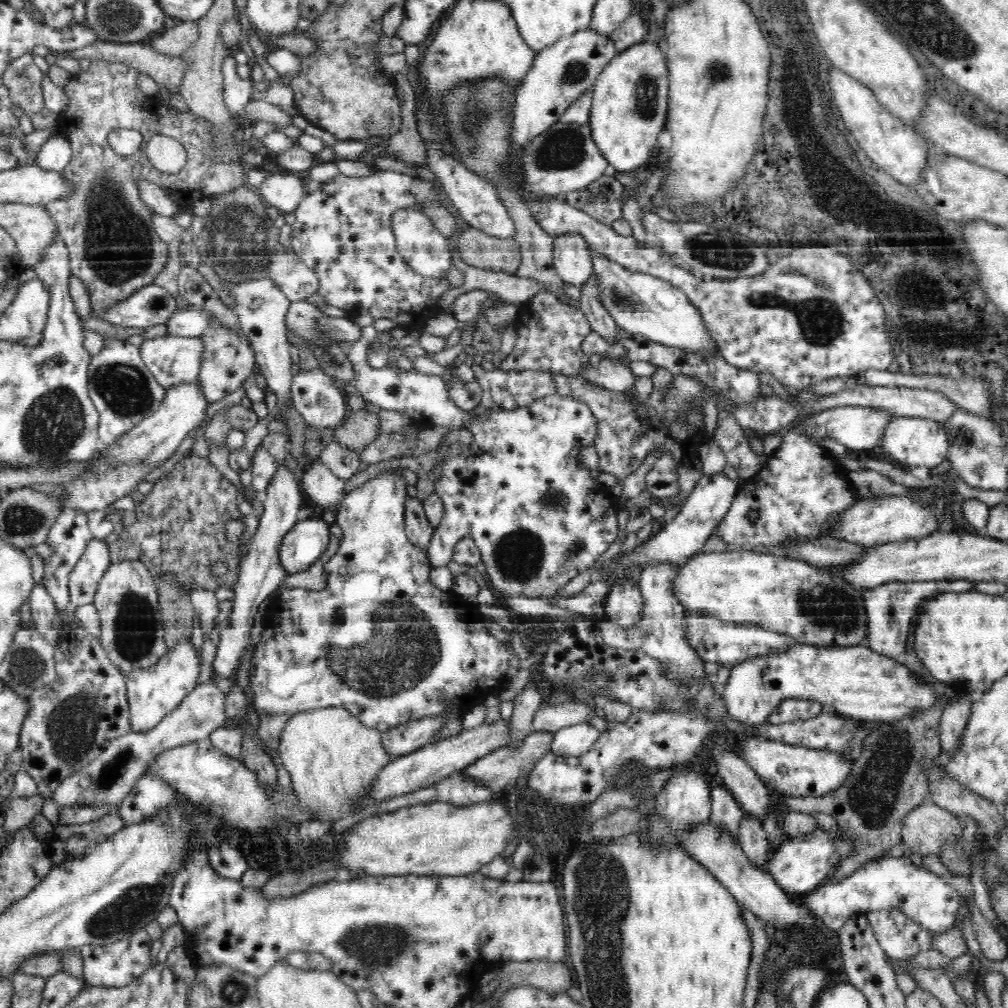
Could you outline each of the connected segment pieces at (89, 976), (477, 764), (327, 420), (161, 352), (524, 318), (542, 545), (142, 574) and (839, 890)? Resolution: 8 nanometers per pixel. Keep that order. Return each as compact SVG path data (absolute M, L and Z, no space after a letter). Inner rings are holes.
M143 929L133 932L130 937L125 937L123 940L114 941L108 946L82 946L80 950L84 960L85 983L123 987L140 979L140 976L152 968L150 957L152 944L153 941L148 932Z
M532 731L530 736L528 736L528 740L522 741L517 749L514 749L512 745L501 747L482 758L476 759L472 764L469 764L459 772L464 771L468 777L472 777L472 781L476 779L478 783L482 783L484 787L490 788L490 791L496 795L497 792L508 786L508 784L515 784L518 778L529 776L534 768L534 764L548 753L548 744L553 741L554 736L555 734L552 732Z
M299 369L293 376L291 386L293 407L300 412L306 424L314 427L338 427L344 420L346 414L346 400L338 384L334 382L323 370Z
M166 333L163 336L146 338L141 342L139 351L148 370L164 387L174 387L180 384L196 381L202 370L202 356L204 356L204 339L202 337L184 337Z
M542 291L519 304L518 314L511 324L517 328L519 337L513 350L501 362L502 370L539 370L580 377L588 366L590 359L582 351L582 344L592 330L579 306L566 305L556 295Z
M550 395L543 400L530 403L526 407L520 407L511 411L486 412L468 420L462 428L466 428L474 434L474 442L470 446L442 446L446 452L446 460L436 468L434 472L442 472L440 482L436 484L435 493L442 498L446 513L442 521L435 528L433 536L428 544L428 558L433 566L447 566L452 560L455 544L464 536L470 536L476 541L476 546L480 549L481 561L486 566L486 579L490 580L492 588L500 590L504 596L508 594L524 594L528 598L538 598L544 596L549 599L557 594L558 590L564 588L572 578L580 574L586 568L594 568L596 564L602 561L610 552L611 544L619 536L618 519L622 516L617 501L610 494L596 495L596 486L599 482L592 478L591 471L578 467L577 455L586 447L592 446L597 433L597 420L582 402L576 399L563 398L560 395Z
M127 559L112 561L100 580L92 604L101 622L98 639L106 649L111 663L125 676L132 669L148 668L167 652L158 586L147 565Z
M886 854L876 861L867 862L840 882L825 882L809 892L803 903L809 911L822 920L830 930L838 930L855 912L872 912L884 908L900 908L914 921L919 921L935 934L946 934L954 929L961 896L946 878L924 867L912 865L908 857L891 857Z

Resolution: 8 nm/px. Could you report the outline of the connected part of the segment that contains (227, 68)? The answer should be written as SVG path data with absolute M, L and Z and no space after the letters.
M232 55L228 56L222 65L225 106L231 114L235 115L244 113L245 107L252 100L251 95L254 91L252 77L241 78L236 73L236 65Z

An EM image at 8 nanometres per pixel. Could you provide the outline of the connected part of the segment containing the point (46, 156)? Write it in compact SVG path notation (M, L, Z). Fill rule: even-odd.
M56 133L38 151L38 156L34 162L36 166L61 173L71 161L72 143L62 133Z

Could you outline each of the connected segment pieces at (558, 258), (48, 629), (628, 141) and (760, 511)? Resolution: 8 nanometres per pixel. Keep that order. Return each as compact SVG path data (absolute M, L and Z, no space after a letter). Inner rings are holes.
M582 233L560 234L553 239L553 267L563 282L582 287L593 274L588 242Z
M36 581L28 603L31 608L31 624L42 635L51 637L57 610L44 584L37 584Z
M656 39L638 42L616 54L592 86L589 116L592 137L613 170L634 171L647 162L652 146L665 130L669 105L667 65Z
M795 432L782 433L782 442L767 460L767 464L755 477L746 479L739 488L739 494L732 502L728 513L724 516L716 532L723 541L729 544L729 550L756 550L759 552L774 552L788 550L787 543L796 545L812 543L816 539L834 539L837 534L835 527L841 522L842 514L854 507L854 492L846 478L842 478L842 468L836 462L826 462L830 458L829 450L824 450L819 444L807 442Z

